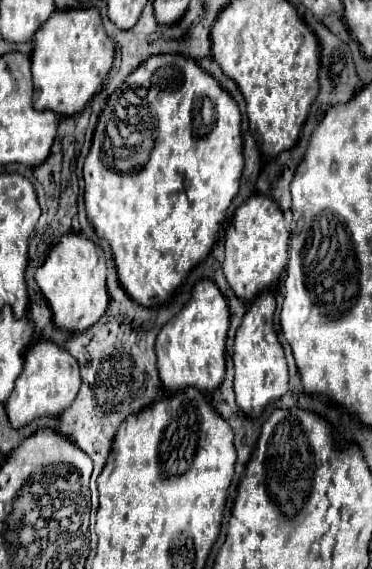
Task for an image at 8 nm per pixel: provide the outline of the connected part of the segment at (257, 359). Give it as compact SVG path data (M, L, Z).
M271 291L259 293L257 299L251 301L247 313L243 315L241 327L237 329L235 335L235 345L233 345L235 395L239 409L249 417L257 417L267 407L269 401L275 401L287 393L287 383L289 383L287 359L273 329L273 313L275 313L273 293Z

